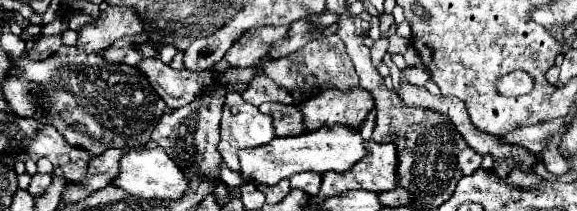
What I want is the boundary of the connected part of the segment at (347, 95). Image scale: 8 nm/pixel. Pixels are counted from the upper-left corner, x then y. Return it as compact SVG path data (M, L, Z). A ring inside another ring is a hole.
M359 86L349 90L331 88L309 100L303 100L299 104L299 110L303 114L305 132L311 132L323 124L343 124L347 128L357 128L369 110L373 110L373 98Z

